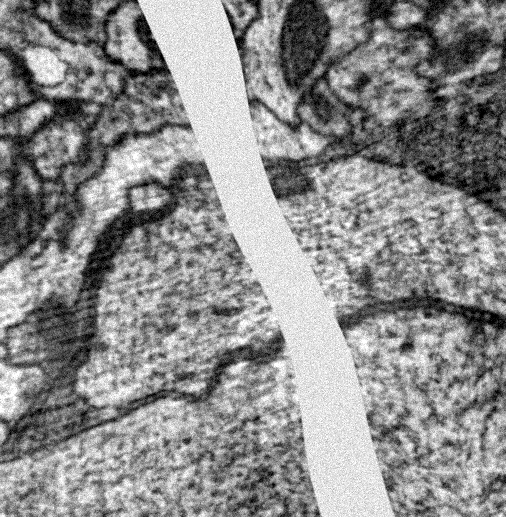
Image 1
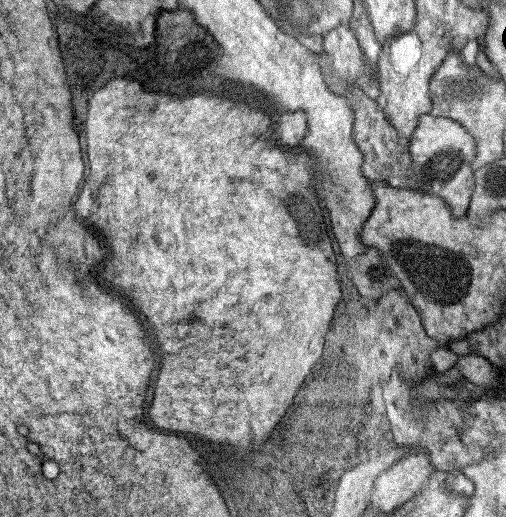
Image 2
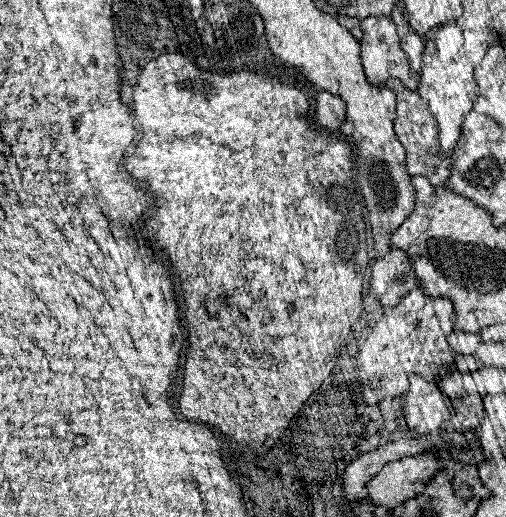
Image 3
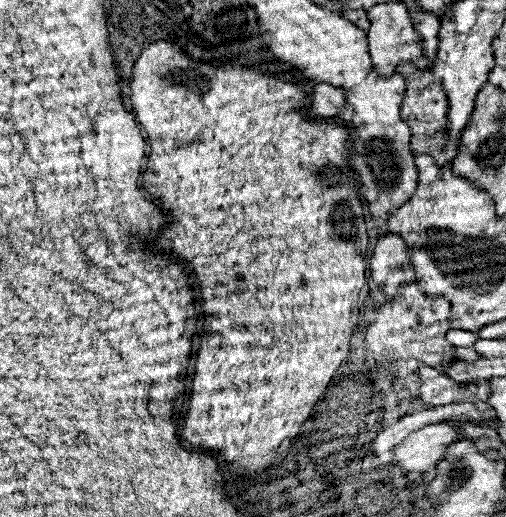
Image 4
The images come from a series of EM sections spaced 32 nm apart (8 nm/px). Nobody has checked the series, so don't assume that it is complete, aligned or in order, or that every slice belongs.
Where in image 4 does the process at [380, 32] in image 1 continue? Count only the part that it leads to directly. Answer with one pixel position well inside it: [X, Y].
[412, 329]

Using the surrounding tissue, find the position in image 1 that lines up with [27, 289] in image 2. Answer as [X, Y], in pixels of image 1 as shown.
[276, 426]

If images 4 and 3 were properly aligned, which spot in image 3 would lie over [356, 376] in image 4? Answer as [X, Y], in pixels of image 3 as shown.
[338, 396]

